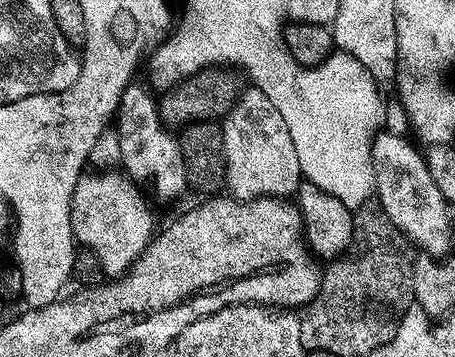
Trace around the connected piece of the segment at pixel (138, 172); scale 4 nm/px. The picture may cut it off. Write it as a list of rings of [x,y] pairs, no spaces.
[[[130,85],[123,93],[115,116],[117,147],[121,150],[120,166],[134,183],[153,183],[153,191],[159,198],[177,199],[187,191],[183,153],[170,129],[161,123],[158,100],[137,86]]]

